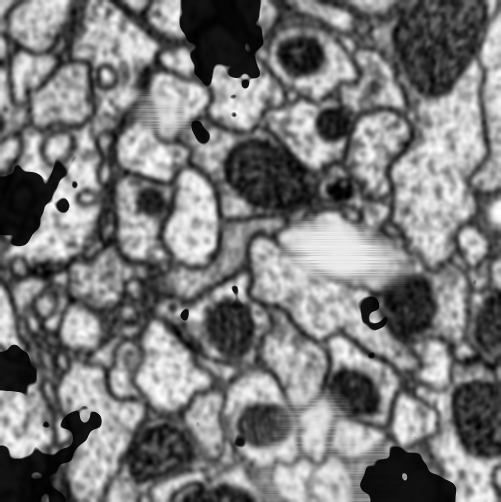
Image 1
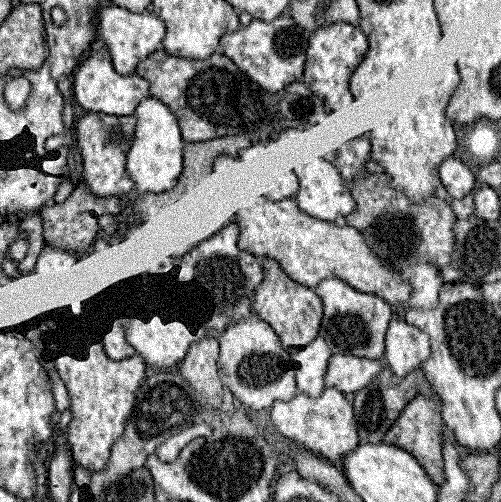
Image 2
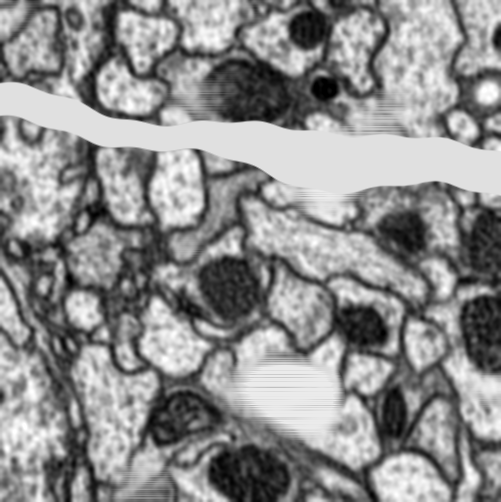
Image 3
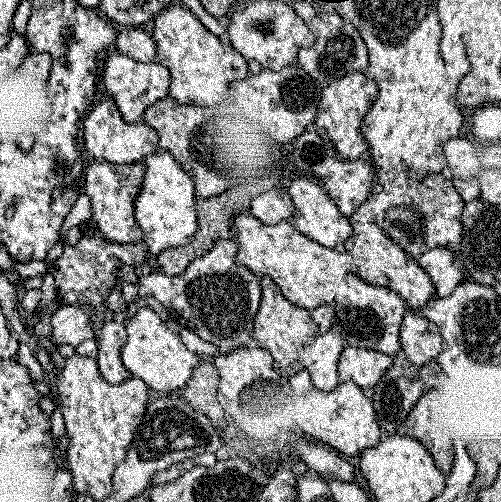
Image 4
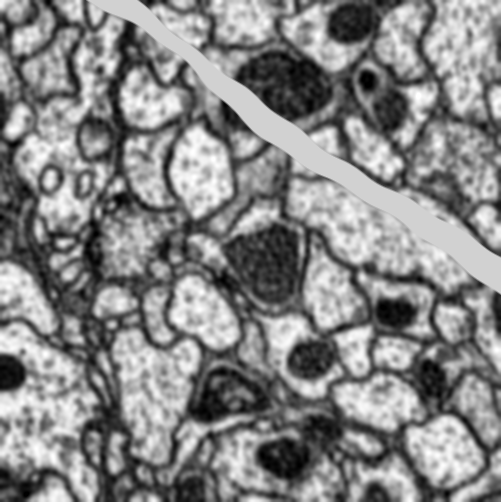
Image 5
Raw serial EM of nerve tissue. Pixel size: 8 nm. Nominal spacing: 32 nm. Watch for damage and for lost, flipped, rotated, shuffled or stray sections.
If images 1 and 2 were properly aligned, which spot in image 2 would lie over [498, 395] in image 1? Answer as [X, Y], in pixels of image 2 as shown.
[487, 311]

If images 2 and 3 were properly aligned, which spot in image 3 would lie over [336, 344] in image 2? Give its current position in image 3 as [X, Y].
[352, 339]

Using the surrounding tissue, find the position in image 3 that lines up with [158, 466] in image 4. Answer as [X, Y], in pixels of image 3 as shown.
[177, 447]

